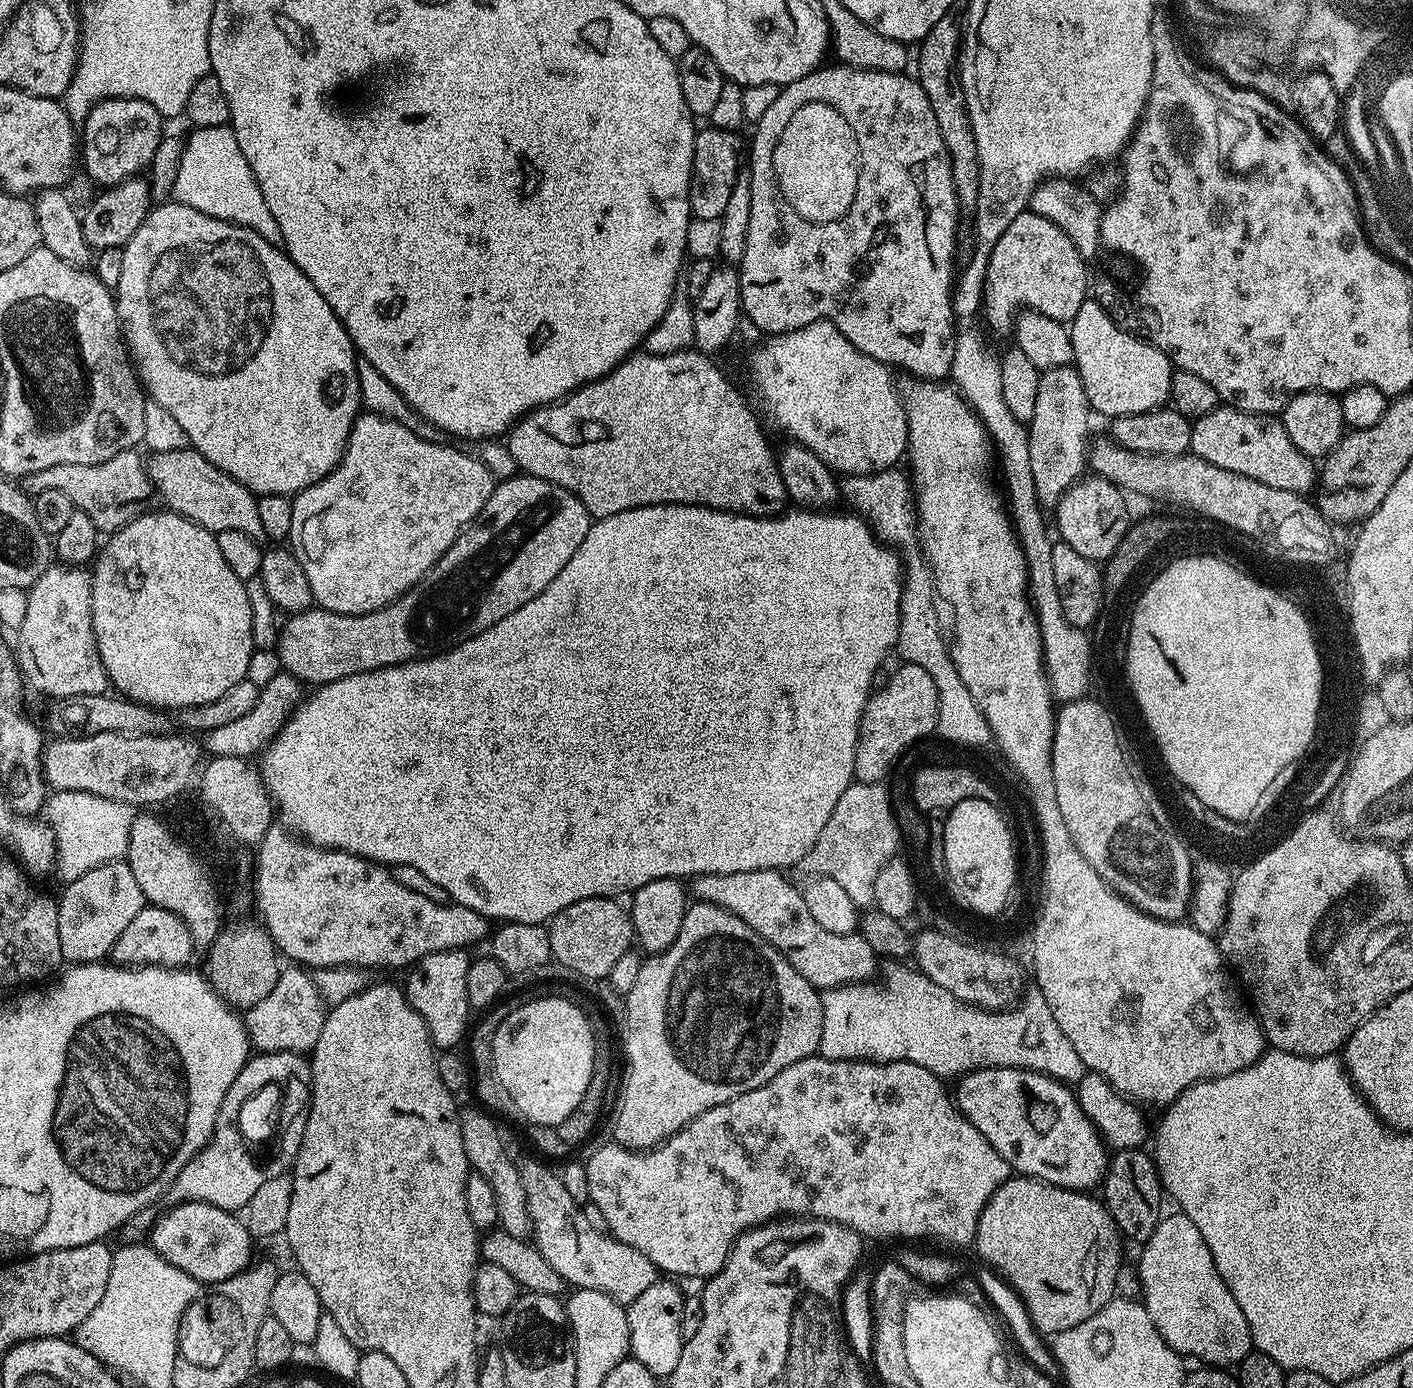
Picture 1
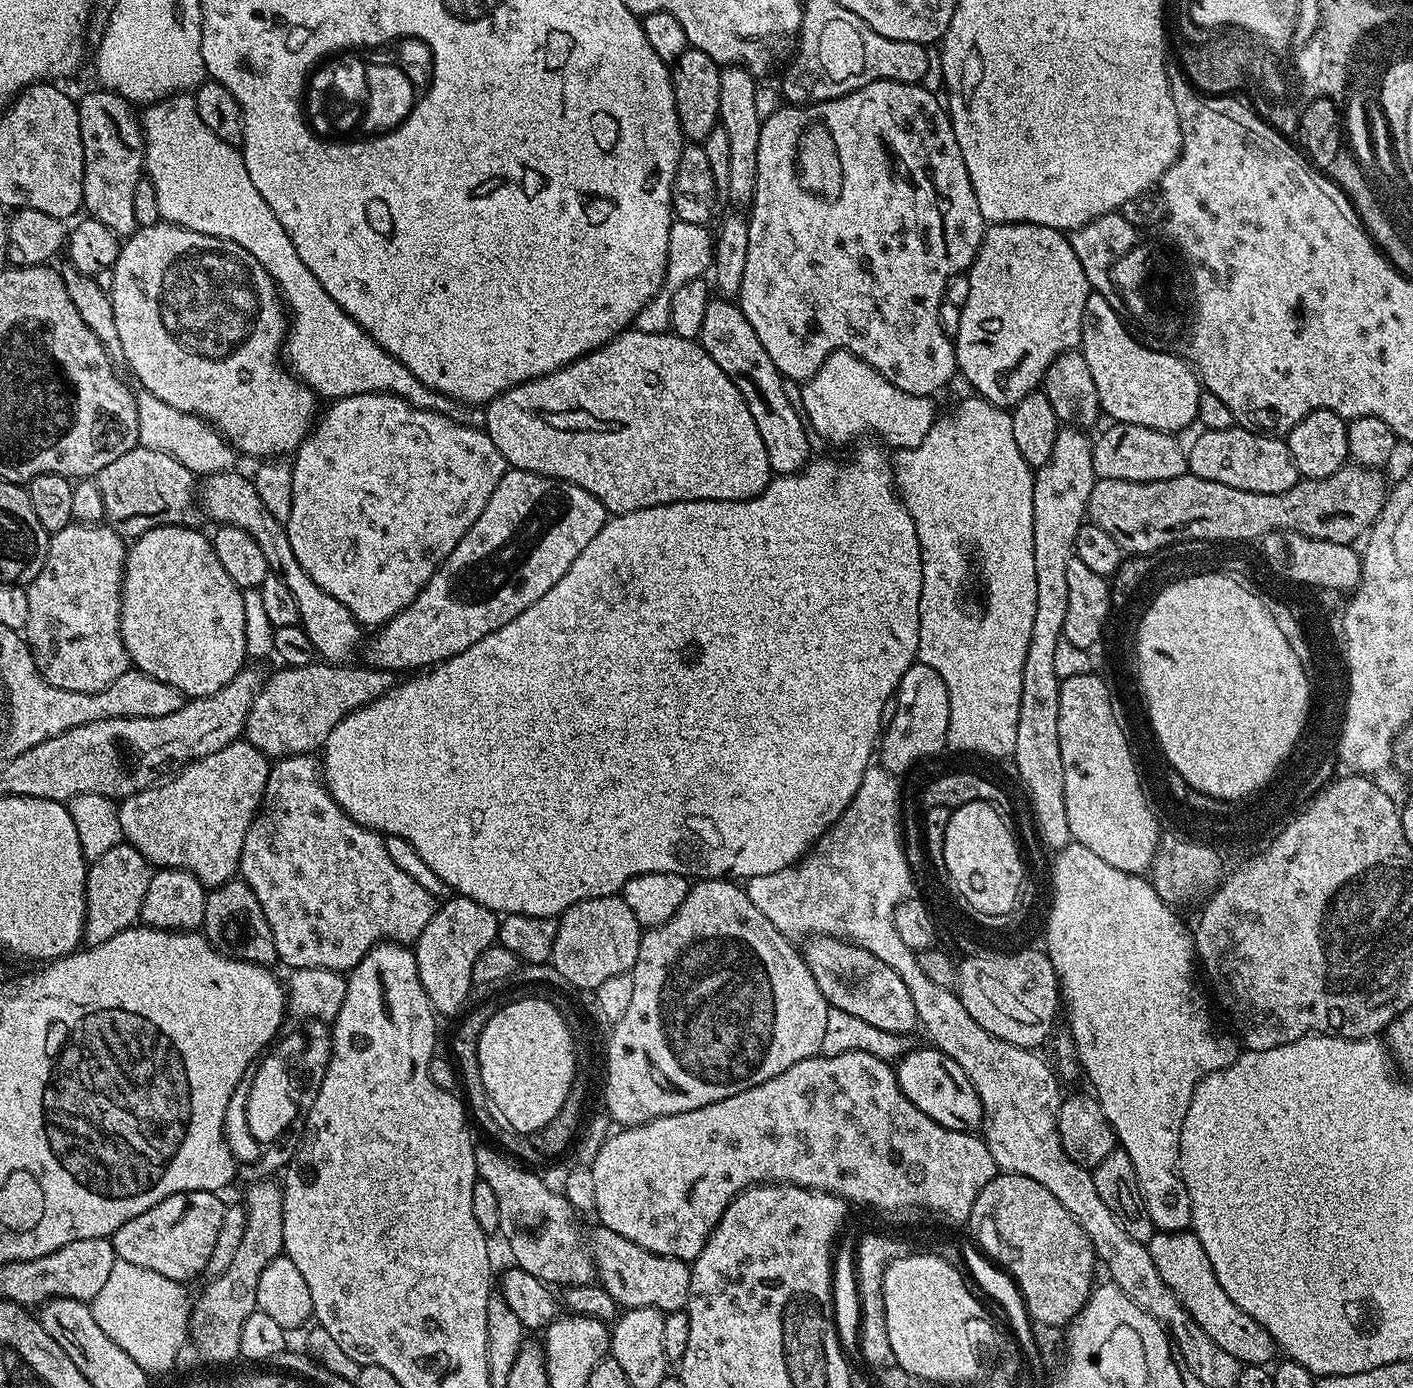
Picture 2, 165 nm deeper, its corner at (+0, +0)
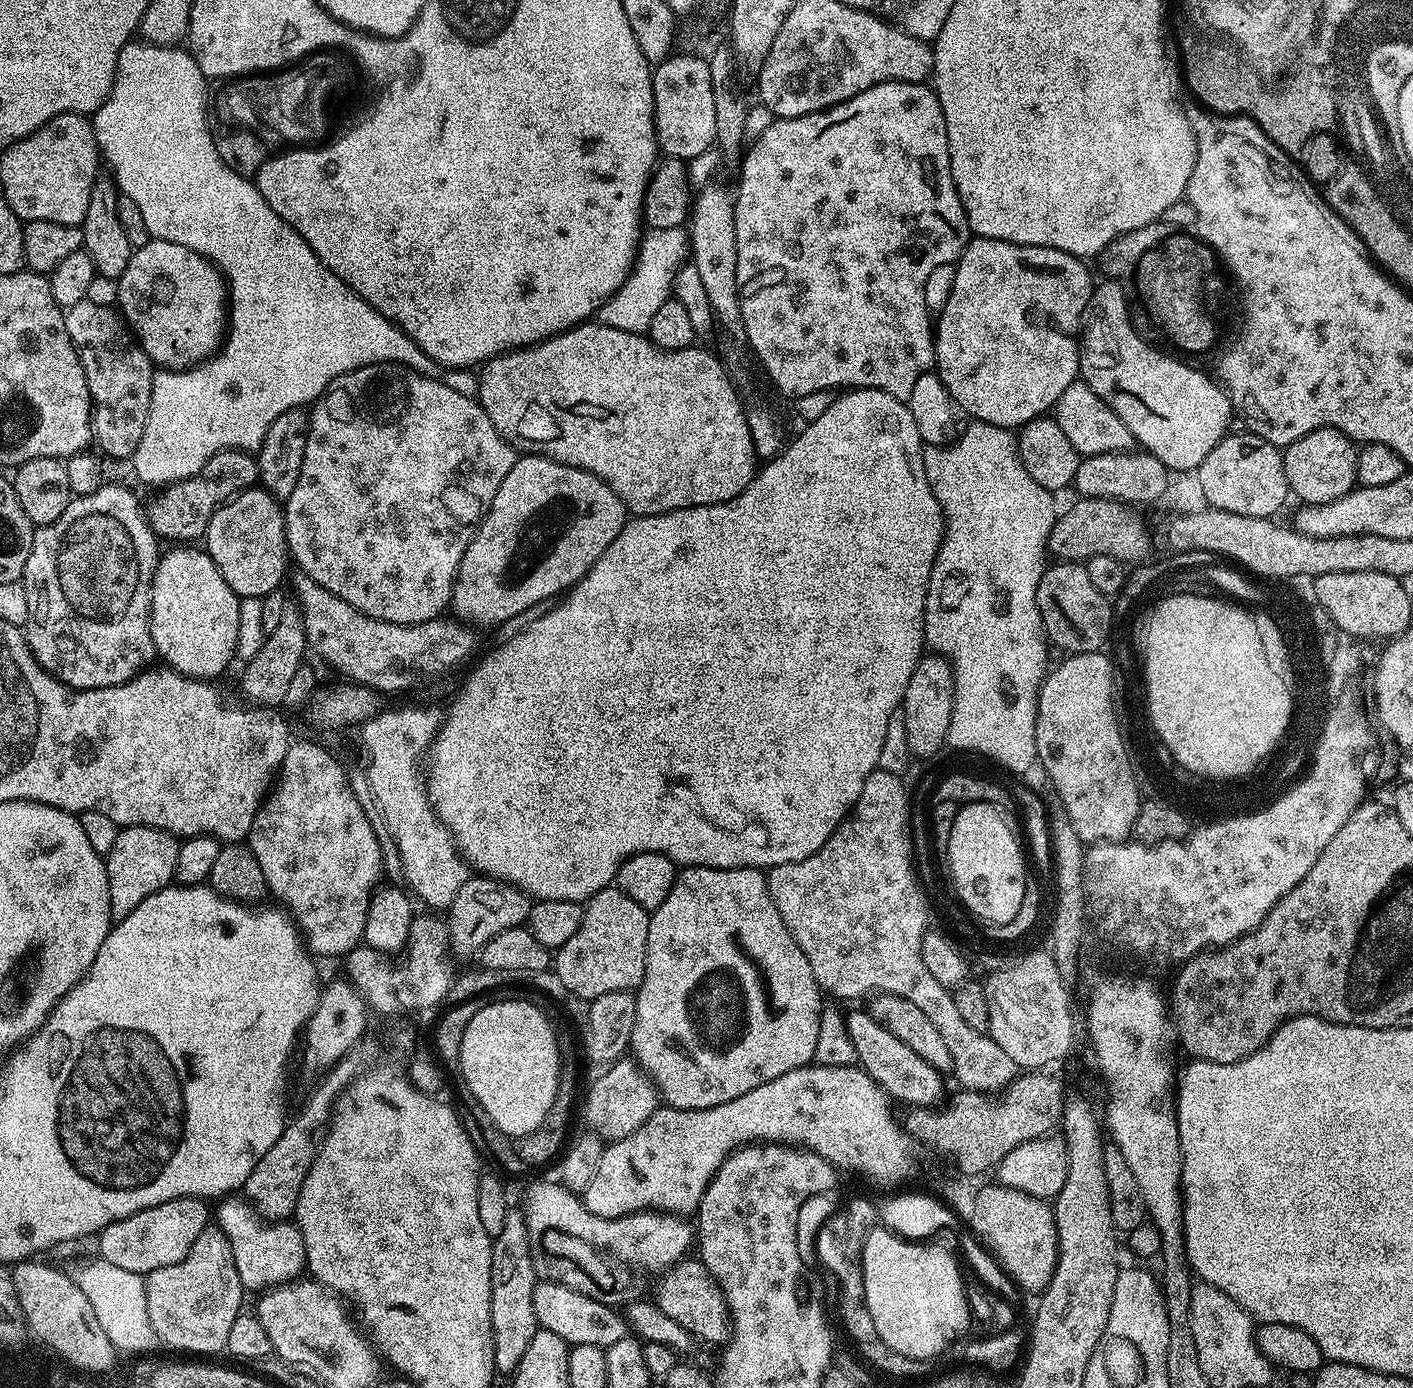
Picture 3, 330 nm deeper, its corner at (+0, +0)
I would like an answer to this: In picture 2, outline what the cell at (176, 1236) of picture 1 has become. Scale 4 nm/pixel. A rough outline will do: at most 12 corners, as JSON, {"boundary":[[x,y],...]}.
{"boundary":[[162,1198],[112,1233],[116,1259],[189,1282],[207,1269],[226,1207]]}

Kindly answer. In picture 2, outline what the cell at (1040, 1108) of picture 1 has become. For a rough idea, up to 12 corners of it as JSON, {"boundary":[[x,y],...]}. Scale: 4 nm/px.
{"boundary":[[939,1048],[895,1065],[902,1094],[943,1128],[975,1133],[984,1107]]}

